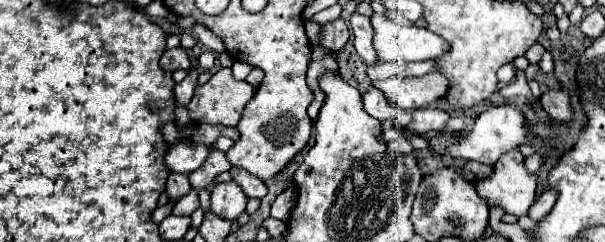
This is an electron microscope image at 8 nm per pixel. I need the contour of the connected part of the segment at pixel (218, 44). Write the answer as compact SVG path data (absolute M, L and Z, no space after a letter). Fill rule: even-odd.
M196 24L194 28L192 28L192 34L208 48L208 50L212 50L212 52L216 52L216 54L222 54L222 52L226 52L226 46L224 46L224 42L212 32L212 30L208 30L206 26L200 26L200 24Z

